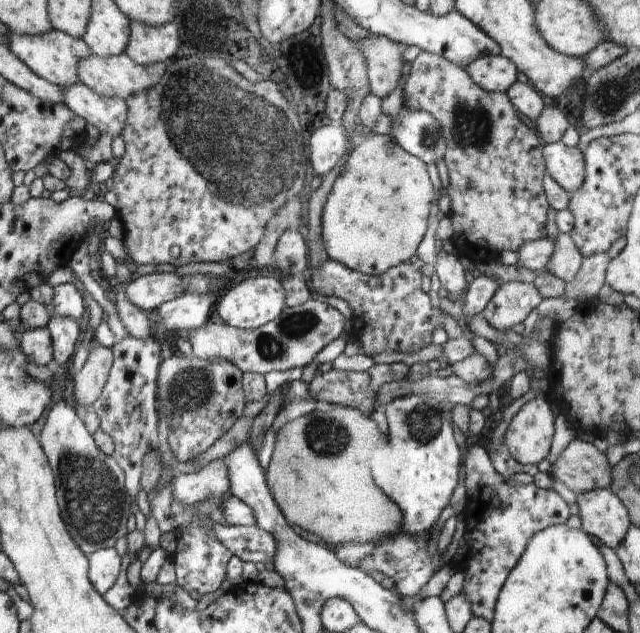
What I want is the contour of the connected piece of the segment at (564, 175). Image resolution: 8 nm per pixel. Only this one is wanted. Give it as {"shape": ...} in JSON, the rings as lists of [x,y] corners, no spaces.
{"shape":[[[553,142],[542,147],[546,171],[571,197],[584,182],[584,155],[577,146],[567,147],[563,142]]]}

